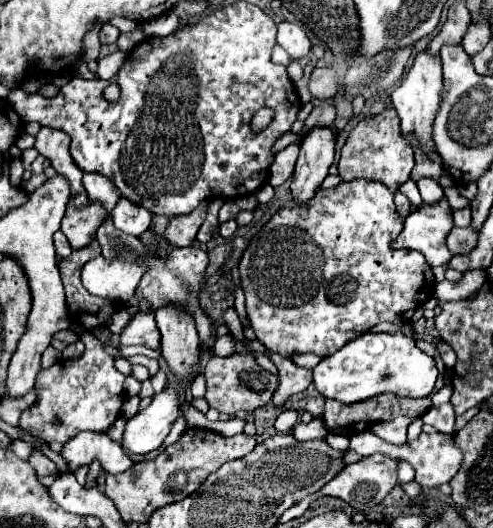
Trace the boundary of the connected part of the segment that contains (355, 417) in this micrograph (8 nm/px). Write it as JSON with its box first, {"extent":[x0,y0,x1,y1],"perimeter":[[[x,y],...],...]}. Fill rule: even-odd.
{"extent":[323,393,431,437],"perimeter":[[[383,393],[383,397],[371,397],[367,401],[359,401],[355,405],[343,405],[339,401],[327,401],[325,403],[325,413],[323,413],[323,423],[327,427],[327,431],[335,433],[335,435],[345,435],[345,437],[351,437],[355,433],[363,433],[367,431],[373,423],[377,421],[391,421],[399,415],[405,415],[409,419],[417,419],[425,413],[425,409],[431,405],[431,397],[425,397],[425,399],[419,399],[419,401],[411,401],[411,399],[401,399],[401,397],[395,397],[391,393]]]}

